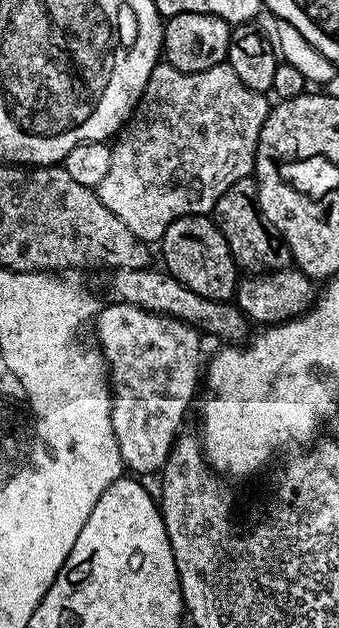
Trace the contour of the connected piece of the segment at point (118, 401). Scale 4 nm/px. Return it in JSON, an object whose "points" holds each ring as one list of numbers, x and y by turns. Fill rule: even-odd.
{"points":[[111,302,100,309,93,321,93,329,99,335,97,341,103,359,107,362,109,387,111,390,111,417,113,418,113,434,117,434,117,442,121,450,121,458,132,473,158,473,164,462,169,458,171,448,180,435,179,427,183,424,183,415,187,407,197,396,201,384,201,364,199,368,199,339,198,328,174,320,172,316,158,316,156,312,146,312,136,304]]}

